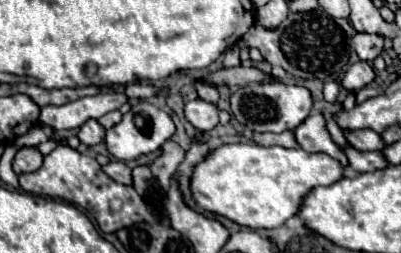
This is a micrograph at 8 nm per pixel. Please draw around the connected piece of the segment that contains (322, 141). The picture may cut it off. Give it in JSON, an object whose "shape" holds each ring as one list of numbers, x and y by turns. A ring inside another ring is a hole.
{"shape":[[313,109,309,113,307,121,303,121,303,125,299,125,299,129,295,129,295,139,301,149,305,149,309,153,319,153,319,151,327,153,347,167,347,157,343,155,339,145,333,143,331,135,327,133,327,127,325,127,325,117,319,111]]}

